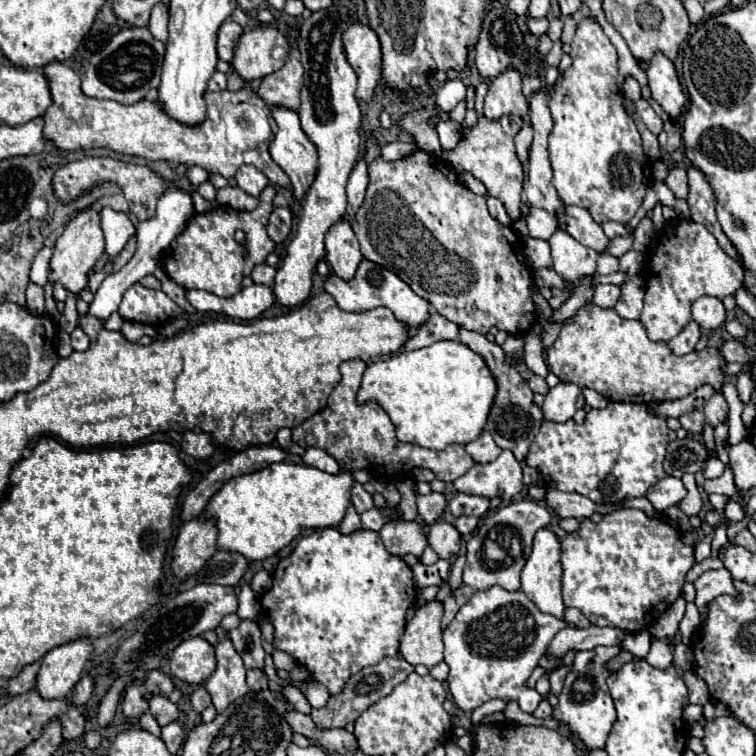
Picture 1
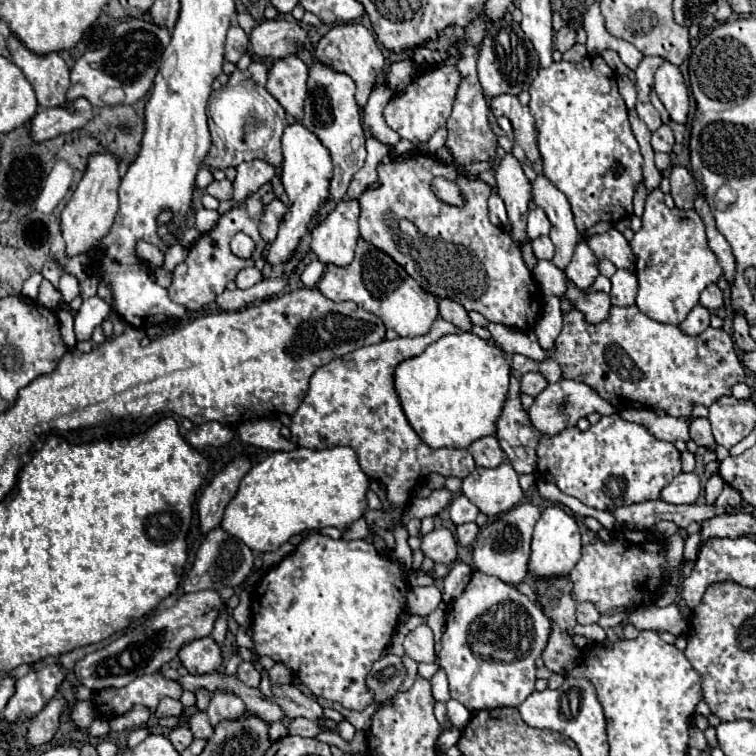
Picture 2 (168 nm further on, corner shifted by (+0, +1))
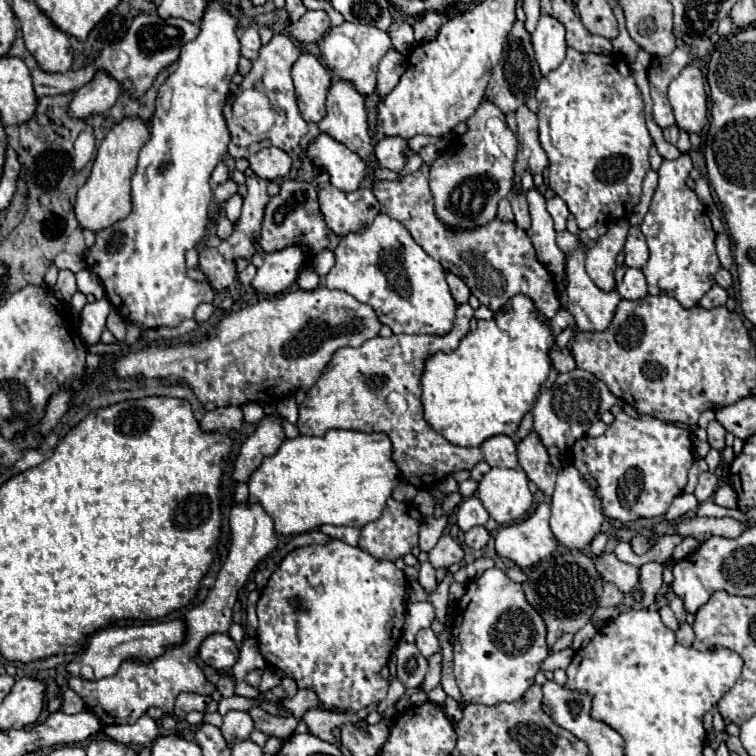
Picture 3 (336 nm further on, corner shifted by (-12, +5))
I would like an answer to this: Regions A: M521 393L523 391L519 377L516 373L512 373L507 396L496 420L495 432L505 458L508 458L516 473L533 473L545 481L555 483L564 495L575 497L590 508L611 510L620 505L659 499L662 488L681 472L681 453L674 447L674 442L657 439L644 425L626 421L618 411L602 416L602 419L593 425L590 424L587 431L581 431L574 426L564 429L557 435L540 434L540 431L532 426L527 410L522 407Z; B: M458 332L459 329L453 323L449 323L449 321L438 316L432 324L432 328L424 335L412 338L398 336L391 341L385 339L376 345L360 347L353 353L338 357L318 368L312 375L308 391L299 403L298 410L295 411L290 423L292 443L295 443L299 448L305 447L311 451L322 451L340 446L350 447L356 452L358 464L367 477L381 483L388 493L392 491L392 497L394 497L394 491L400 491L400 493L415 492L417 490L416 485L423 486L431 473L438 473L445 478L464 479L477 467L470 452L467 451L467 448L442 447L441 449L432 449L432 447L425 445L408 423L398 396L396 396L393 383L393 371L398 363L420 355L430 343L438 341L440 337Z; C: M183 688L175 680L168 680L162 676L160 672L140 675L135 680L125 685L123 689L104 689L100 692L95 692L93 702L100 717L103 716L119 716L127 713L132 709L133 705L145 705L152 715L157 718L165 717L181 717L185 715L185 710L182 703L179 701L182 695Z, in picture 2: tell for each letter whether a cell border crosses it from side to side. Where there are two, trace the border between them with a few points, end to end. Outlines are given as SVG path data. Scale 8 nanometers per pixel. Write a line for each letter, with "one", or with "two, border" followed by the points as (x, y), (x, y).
A: two, border (541, 434), (535, 448), (537, 474)
B: one
C: two, border (178, 700), (164, 696), (158, 702), (152, 714)

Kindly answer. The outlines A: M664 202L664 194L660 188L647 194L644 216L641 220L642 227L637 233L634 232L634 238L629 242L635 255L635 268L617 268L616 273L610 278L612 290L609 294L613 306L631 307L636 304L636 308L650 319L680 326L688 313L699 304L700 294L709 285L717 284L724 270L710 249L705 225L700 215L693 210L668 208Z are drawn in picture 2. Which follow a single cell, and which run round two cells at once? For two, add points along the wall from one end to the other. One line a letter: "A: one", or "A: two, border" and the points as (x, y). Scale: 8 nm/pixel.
A: two, border (635, 268), (634, 271), (638, 285), (635, 303)

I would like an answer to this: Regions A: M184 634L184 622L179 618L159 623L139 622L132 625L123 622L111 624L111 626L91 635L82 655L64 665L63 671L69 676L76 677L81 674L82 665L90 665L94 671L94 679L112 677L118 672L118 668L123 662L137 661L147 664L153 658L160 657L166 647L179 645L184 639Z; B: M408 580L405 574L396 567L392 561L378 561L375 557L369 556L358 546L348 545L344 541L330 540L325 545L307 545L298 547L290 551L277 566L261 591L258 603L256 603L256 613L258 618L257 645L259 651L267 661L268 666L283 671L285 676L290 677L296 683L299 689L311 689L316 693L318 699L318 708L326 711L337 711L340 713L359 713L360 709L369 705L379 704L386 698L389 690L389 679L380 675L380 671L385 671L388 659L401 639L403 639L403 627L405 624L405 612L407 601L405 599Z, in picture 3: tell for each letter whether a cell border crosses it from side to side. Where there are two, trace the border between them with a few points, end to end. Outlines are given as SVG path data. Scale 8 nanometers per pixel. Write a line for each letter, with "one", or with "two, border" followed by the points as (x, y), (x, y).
A: one
B: one

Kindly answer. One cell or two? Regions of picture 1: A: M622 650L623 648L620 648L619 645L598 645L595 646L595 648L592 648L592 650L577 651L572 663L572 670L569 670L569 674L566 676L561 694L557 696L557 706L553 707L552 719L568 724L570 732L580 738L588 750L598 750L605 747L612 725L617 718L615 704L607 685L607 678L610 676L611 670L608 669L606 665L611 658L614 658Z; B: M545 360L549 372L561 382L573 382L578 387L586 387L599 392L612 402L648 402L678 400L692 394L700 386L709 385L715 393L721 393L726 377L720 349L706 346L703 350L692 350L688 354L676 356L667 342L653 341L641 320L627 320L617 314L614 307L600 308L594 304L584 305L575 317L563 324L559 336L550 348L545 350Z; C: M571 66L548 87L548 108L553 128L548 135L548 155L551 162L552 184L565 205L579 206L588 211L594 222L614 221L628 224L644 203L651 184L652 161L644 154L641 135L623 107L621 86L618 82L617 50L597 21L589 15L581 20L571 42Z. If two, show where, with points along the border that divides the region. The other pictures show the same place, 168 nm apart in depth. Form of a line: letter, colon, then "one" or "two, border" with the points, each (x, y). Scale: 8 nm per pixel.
A: one
B: one
C: one

